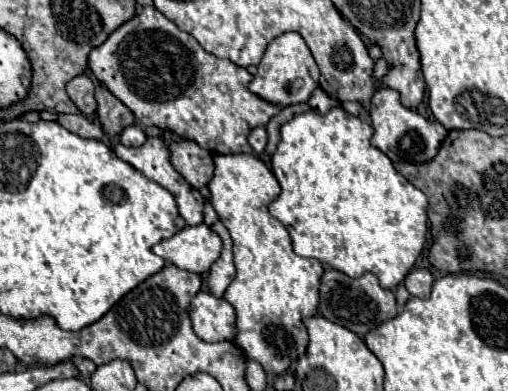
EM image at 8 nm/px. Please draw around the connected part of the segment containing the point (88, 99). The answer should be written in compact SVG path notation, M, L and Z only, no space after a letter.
M78 75L66 85L68 97L74 101L74 105L84 113L92 115L96 111L96 99L94 99L94 83L88 75Z

